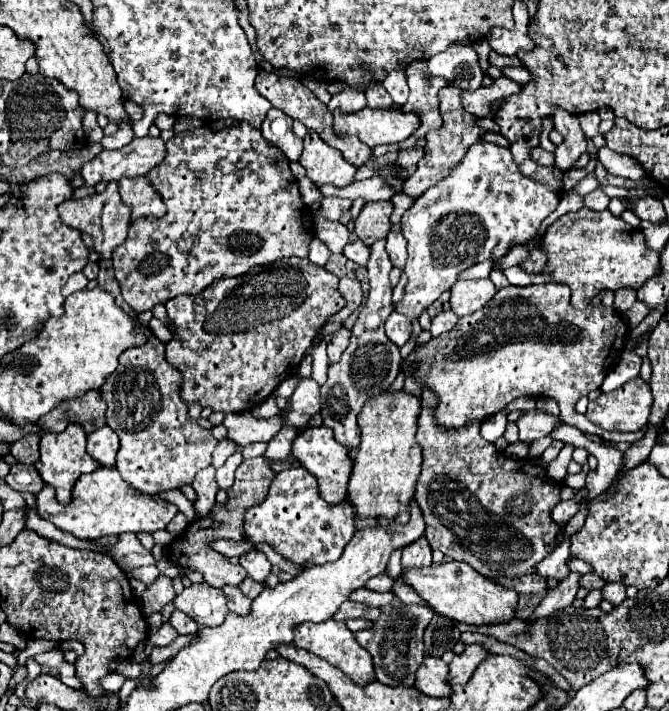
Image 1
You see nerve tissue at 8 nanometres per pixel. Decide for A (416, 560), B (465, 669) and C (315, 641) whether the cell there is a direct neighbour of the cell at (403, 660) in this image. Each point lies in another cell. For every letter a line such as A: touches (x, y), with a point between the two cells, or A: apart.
A: apart
B: apart
C: touches (368, 653)

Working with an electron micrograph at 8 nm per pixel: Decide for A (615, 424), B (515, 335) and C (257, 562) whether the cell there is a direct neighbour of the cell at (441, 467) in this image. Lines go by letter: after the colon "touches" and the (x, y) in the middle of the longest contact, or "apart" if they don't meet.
A: apart
B: touches (438, 406)
C: apart

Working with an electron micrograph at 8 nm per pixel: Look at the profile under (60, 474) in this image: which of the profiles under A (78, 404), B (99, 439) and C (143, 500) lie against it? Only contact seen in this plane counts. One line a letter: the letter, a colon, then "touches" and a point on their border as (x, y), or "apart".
A: touches (65, 429)
B: touches (89, 454)
C: touches (72, 488)

